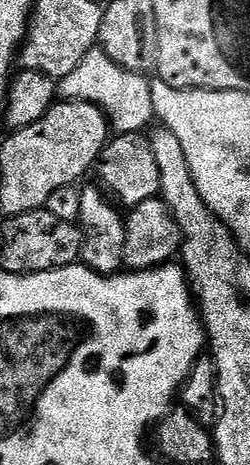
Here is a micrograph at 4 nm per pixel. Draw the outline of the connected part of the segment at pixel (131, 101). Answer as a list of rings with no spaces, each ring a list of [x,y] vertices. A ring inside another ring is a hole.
[[[94,49],[82,57],[78,69],[59,80],[58,95],[61,100],[73,103],[92,103],[108,116],[113,132],[122,135],[143,132],[153,122],[152,98],[148,88],[149,80],[139,71],[128,71],[110,61],[107,54]],[[149,122],[149,123],[148,123]],[[148,123],[148,124],[147,124]]]

